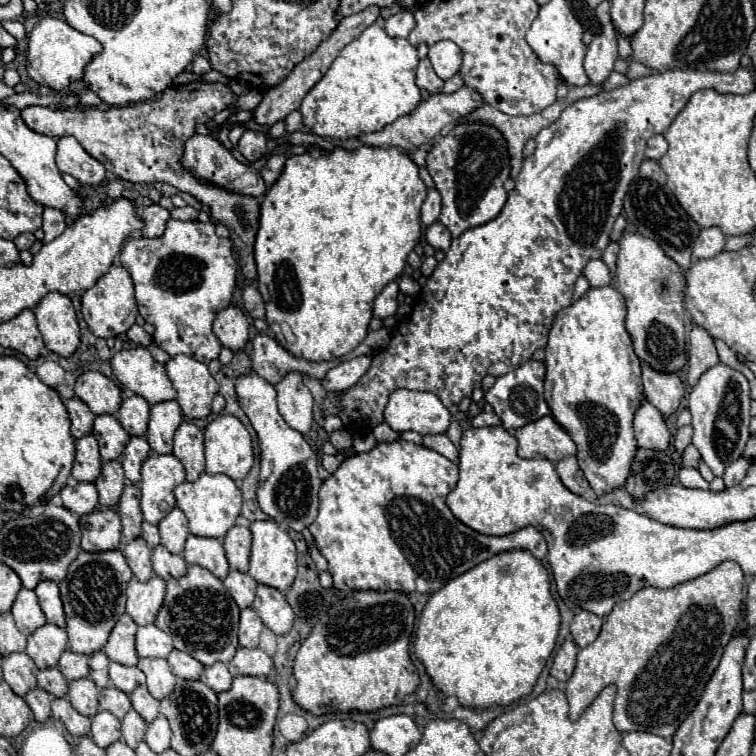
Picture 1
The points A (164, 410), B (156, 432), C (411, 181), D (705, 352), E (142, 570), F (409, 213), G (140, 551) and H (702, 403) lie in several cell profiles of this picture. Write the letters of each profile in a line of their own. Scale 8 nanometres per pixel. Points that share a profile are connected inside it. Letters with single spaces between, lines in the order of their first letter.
A B
C F
D
E G
H

